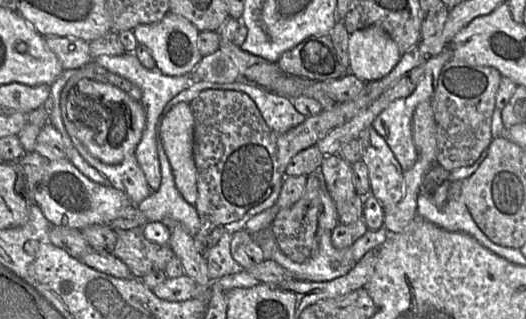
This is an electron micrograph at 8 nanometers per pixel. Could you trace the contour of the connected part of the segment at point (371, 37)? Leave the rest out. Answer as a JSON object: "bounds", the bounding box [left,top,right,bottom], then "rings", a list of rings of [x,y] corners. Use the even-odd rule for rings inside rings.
{"bounds":[348,26,403,82],"rings":[[[378,26],[350,33],[348,52],[349,71],[364,82],[387,76],[403,54],[393,38]]]}

